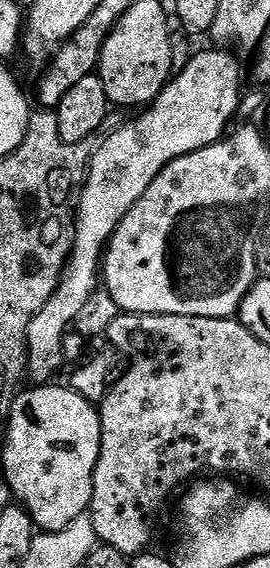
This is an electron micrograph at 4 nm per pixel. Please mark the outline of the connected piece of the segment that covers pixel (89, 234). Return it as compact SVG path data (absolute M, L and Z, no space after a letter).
M211 47L215 49L207 49L204 53L199 53L187 66L184 67L183 73L176 72L172 76L171 80L167 82L167 85L162 91L157 95L157 99L152 101L150 105L146 106L142 110L143 113L140 115L136 121L131 121L128 125L123 125L120 129L115 129L107 138L102 142L98 142L95 153L91 156L91 168L87 170L87 179L85 184L82 186L81 192L77 197L77 216L75 219L75 246L71 248L71 259L67 263L67 268L63 271L63 280L59 283L58 291L51 296L49 303L45 303L45 307L41 307L41 311L33 319L33 323L29 323L29 331L27 333L27 371L26 376L28 378L32 377L34 384L36 386L46 385L48 383L54 382L55 377L59 373L59 368L65 365L64 350L65 343L63 340L67 337L67 328L74 326L76 322L80 320L88 312L89 307L87 304L91 301L91 296L95 293L95 288L100 288L101 285L101 266L105 260L105 254L107 252L107 247L111 243L111 236L117 231L117 227L125 219L125 215L129 215L129 211L137 203L137 199L141 199L141 195L145 195L145 191L149 191L149 185L153 183L161 171L165 171L165 167L169 167L169 163L173 163L177 159L181 159L185 155L189 155L193 151L201 151L205 147L210 145L215 145L218 141L223 140L225 134L228 132L227 124L230 123L234 117L237 117L239 113L239 103L241 100L241 92L239 93L239 61L234 57L236 54L234 52L228 51L223 47Z

